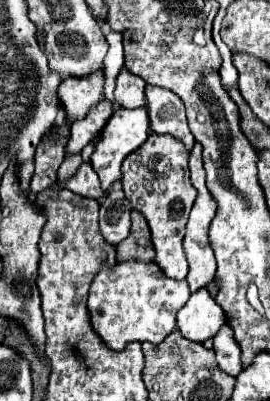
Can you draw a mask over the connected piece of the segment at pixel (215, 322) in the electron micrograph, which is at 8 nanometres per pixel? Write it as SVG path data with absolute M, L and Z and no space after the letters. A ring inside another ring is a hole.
M205 286L193 292L189 302L177 312L177 328L193 342L205 342L215 336L225 320L225 312Z

